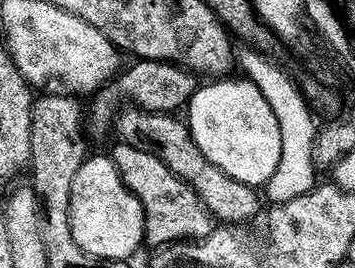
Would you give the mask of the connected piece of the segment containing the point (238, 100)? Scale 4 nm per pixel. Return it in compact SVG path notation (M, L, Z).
M215 78L204 86L196 87L195 93L185 105L185 123L191 131L193 142L229 178L237 178L237 182L245 182L252 186L266 185L267 180L277 170L277 158L281 158L281 130L277 126L277 117L273 115L273 110L269 110L269 102L265 102L265 94L257 90L257 86L252 80L238 78Z

